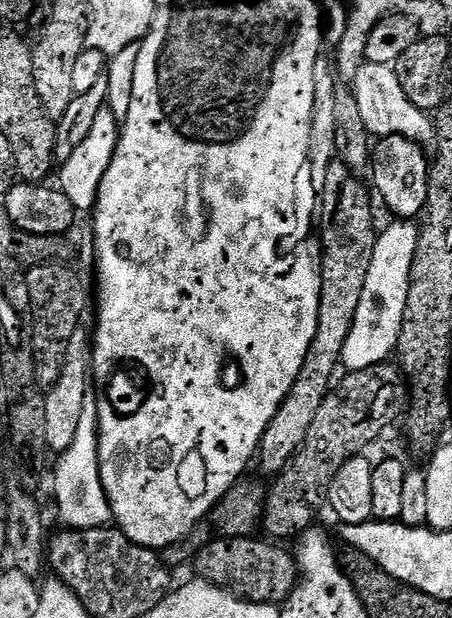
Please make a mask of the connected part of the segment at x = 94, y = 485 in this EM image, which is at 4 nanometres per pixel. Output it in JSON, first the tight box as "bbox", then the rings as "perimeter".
{"bbox":[56,396,112,530],"perimeter":[[[88,396],[82,403],[82,420],[78,423],[78,432],[74,434],[74,443],[59,454],[56,465],[56,509],[69,530],[103,529],[112,521],[112,508],[106,499],[106,491],[100,478],[100,428],[96,418],[95,396]]]}

